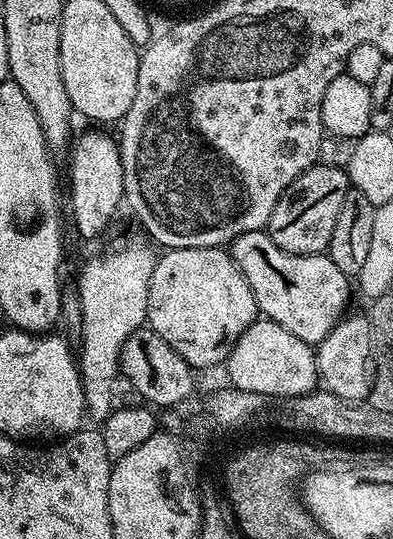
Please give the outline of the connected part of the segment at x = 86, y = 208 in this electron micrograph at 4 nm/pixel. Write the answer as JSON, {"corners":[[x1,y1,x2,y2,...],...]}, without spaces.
{"corners":[[85,134,72,147,73,163,69,166,67,206,73,209,73,226,85,238,97,238,123,206,125,181,121,152,116,141,105,134]]}

